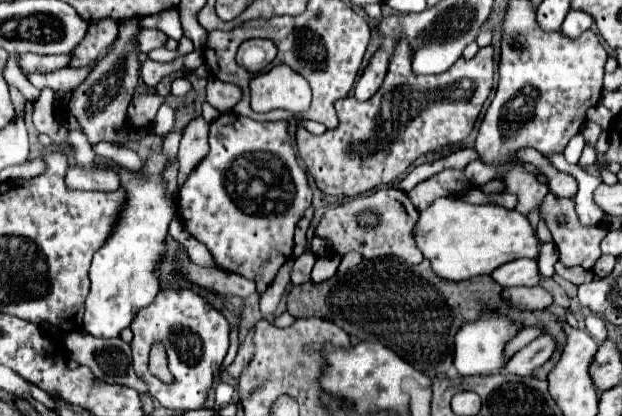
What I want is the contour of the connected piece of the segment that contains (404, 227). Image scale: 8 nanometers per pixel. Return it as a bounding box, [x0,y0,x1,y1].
[316,188,422,264]

